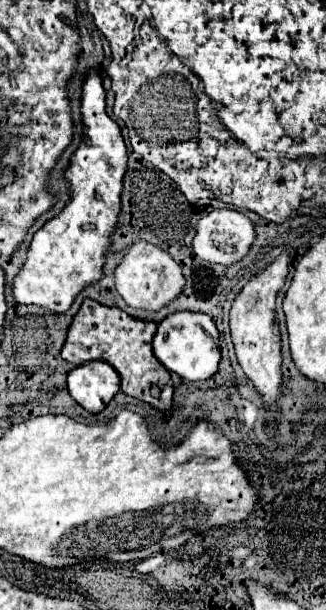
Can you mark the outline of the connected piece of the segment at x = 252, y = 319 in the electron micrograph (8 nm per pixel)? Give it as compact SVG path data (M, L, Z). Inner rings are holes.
M284 251L280 257L276 257L266 269L262 269L242 287L230 309L230 333L232 333L232 343L236 349L238 363L248 375L248 379L254 383L254 387L264 395L264 407L270 411L276 409L276 397L280 395L280 385L282 385L282 371L280 371L282 355L280 355L280 331L276 323L276 293L284 285L288 263L290 257Z

